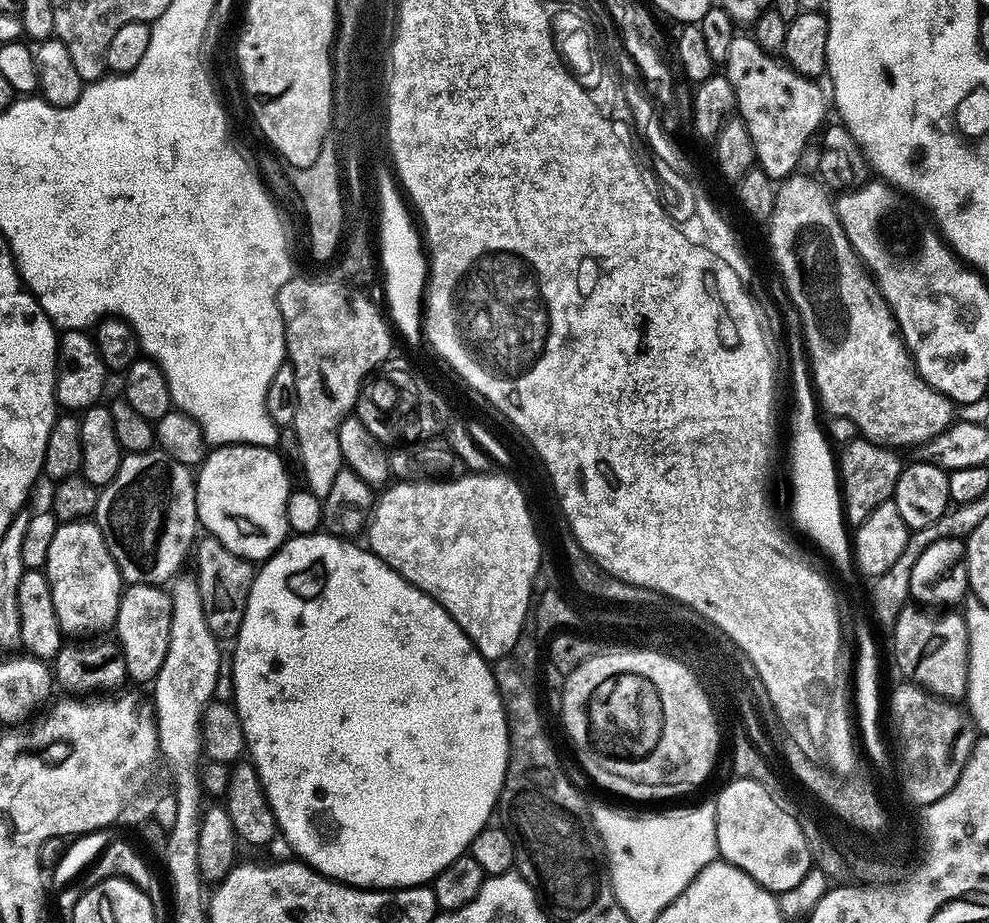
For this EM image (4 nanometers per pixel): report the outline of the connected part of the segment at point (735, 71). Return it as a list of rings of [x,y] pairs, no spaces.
[[[738,34],[734,42],[730,42],[730,54],[726,54],[722,72],[728,77],[730,86],[734,86],[736,112],[753,140],[753,148],[756,151],[755,163],[773,182],[779,182],[785,176],[793,175],[797,171],[796,163],[804,156],[804,147],[807,146],[808,139],[816,131],[815,136],[821,131],[820,123],[824,120],[824,96],[826,100],[825,89],[823,92],[816,80],[806,80],[803,76],[799,76],[773,53],[764,52],[762,46],[758,46],[758,42],[748,34]]]

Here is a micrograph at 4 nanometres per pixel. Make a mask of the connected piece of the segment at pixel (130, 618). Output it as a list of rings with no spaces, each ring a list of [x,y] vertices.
[[[134,584],[123,589],[116,615],[114,633],[120,639],[119,655],[124,662],[127,679],[144,684],[155,681],[166,658],[170,638],[172,599],[163,587],[155,584]]]

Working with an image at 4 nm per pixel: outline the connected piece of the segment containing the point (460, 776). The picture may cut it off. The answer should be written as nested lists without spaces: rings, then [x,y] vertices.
[[[323,530],[311,532],[309,536],[293,535],[285,540],[284,545],[273,556],[263,561],[259,565],[258,571],[253,575],[250,598],[246,602],[246,614],[242,618],[242,626],[239,634],[236,635],[234,647],[236,649],[232,652],[232,696],[236,699],[234,709],[244,733],[247,759],[255,768],[257,777],[260,779],[264,797],[268,800],[268,806],[276,819],[279,835],[282,840],[284,836],[285,842],[297,852],[295,855],[313,871],[320,872],[329,880],[337,880],[339,884],[349,884],[351,888],[369,890],[418,888],[435,880],[439,872],[446,870],[446,866],[450,866],[450,862],[465,855],[471,849],[476,835],[483,828],[489,827],[491,820],[488,819],[494,816],[497,811],[500,791],[504,785],[508,769],[508,720],[504,717],[504,704],[496,689],[489,661],[485,660],[484,655],[472,645],[472,639],[460,629],[458,622],[454,622],[454,618],[450,618],[450,614],[438,601],[427,596],[422,590],[418,590],[410,582],[406,582],[406,578],[402,578],[393,568],[386,566],[386,562],[379,560],[367,547],[361,546],[359,548],[356,542],[349,542],[347,539],[333,536]]]

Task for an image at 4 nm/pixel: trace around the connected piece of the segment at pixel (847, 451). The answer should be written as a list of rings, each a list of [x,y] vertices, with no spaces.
[[[857,438],[843,445],[842,454],[838,456],[839,487],[842,493],[845,521],[855,526],[866,522],[882,502],[892,498],[896,483],[900,477],[902,460],[891,447],[874,444],[871,440]]]

